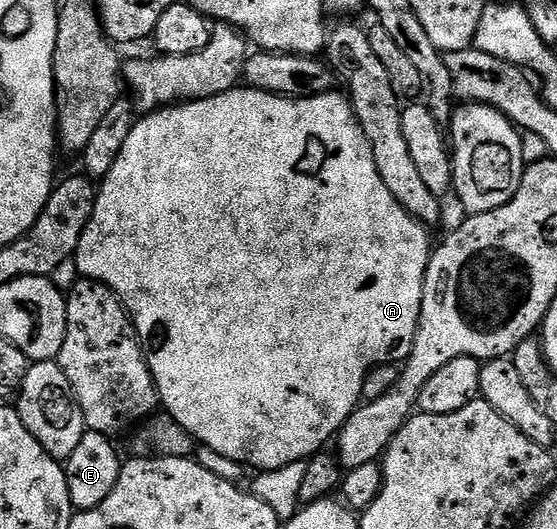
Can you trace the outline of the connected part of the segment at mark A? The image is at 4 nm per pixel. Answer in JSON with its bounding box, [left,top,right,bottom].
[72,85,432,471]

